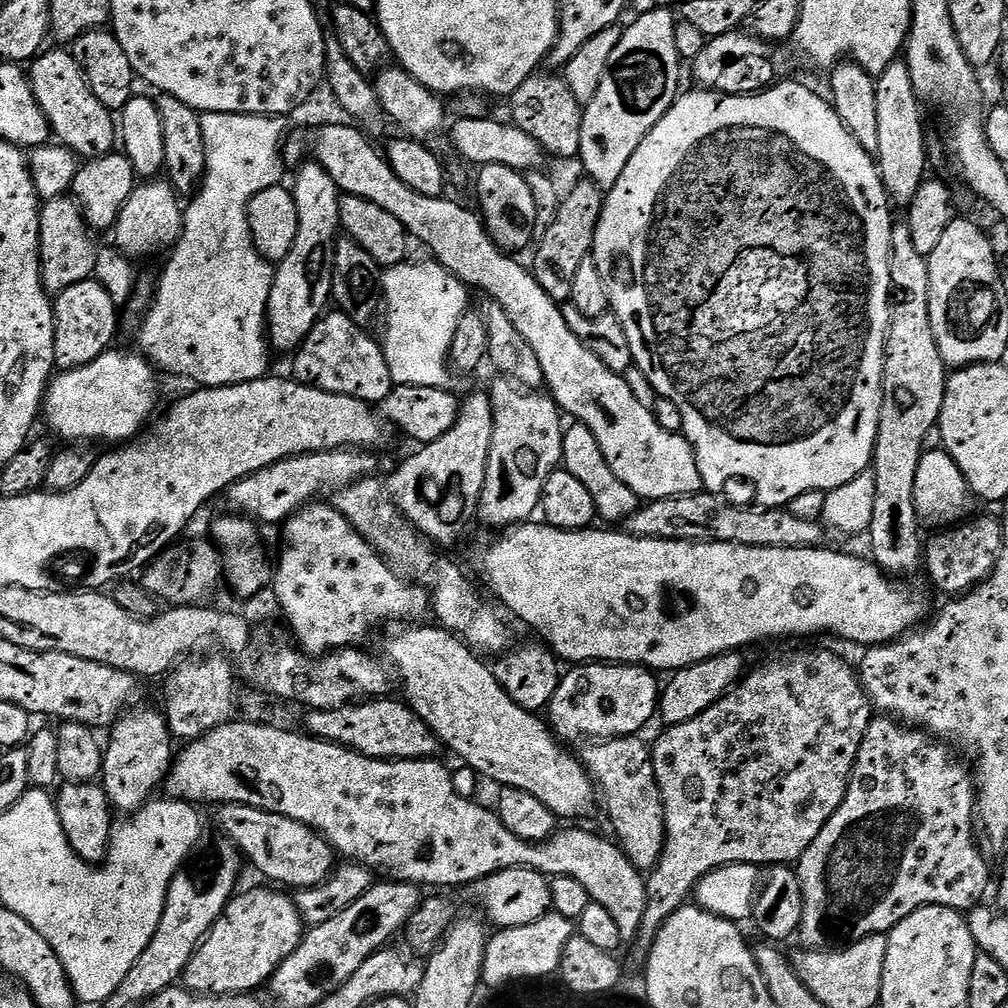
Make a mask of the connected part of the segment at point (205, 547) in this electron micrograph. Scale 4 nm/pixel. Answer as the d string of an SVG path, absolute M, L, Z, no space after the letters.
M211 539L208 540L196 540L193 544L180 542L165 548L143 569L143 589L157 601L168 603L168 606L200 606L211 601L208 599L219 590L220 584L222 588L225 575L221 549Z

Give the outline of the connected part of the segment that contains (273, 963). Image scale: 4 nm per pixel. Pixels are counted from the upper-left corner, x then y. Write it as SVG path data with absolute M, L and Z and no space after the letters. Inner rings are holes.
M272 886L264 887L268 888L252 888L244 893L241 891L229 900L224 913L218 918L218 922L214 922L208 936L200 943L186 966L182 984L188 991L195 992L198 996L243 996L255 993L260 990L256 988L263 984L265 987L272 975L280 969L282 962L286 962L286 958L290 958L298 950L300 943L304 941L306 925L295 899L287 891L277 890Z

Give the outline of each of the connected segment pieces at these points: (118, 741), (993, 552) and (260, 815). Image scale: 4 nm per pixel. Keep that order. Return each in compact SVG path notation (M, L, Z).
M144 708L141 712L129 711L111 725L112 741L107 741L104 750L104 771L102 787L108 795L113 809L120 814L131 814L143 808L157 795L156 787L163 785L172 767L174 737L168 728L168 721L163 711L155 712Z
M980 516L969 518L963 524L955 525L951 528L945 528L937 531L932 541L926 544L926 568L928 564L928 576L952 598L959 597L961 594L971 592L977 584L980 584L986 577L990 576L996 568L996 563L1000 557L1002 546L1006 542L1004 528L992 516Z
M222 804L215 809L216 820L225 832L227 839L238 849L241 857L248 860L265 876L265 881L288 890L313 888L328 879L338 864L338 856L331 844L320 836L313 828L302 822L294 822L294 818L286 818L282 814L267 812L261 808L251 808L245 804Z

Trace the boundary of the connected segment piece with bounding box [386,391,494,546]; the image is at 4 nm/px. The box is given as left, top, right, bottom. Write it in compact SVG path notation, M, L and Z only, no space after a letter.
M487 391L476 392L468 401L465 399L461 403L455 426L442 434L442 438L416 450L420 452L414 453L409 460L402 461L396 473L387 477L386 483L392 491L394 502L400 507L400 513L433 545L458 543L460 535L467 530L468 523L477 519L482 486L486 482L486 466L490 458L490 438L494 438L491 398Z

